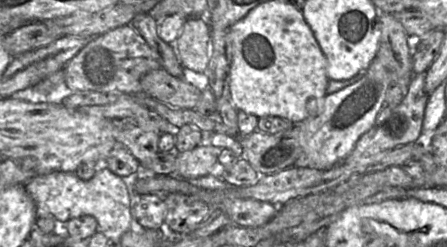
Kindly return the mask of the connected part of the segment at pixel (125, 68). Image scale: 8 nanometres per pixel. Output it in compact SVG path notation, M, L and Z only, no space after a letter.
M131 25L110 30L89 42L65 66L65 82L74 92L102 93L142 92L141 79L152 70L162 68L160 57Z

